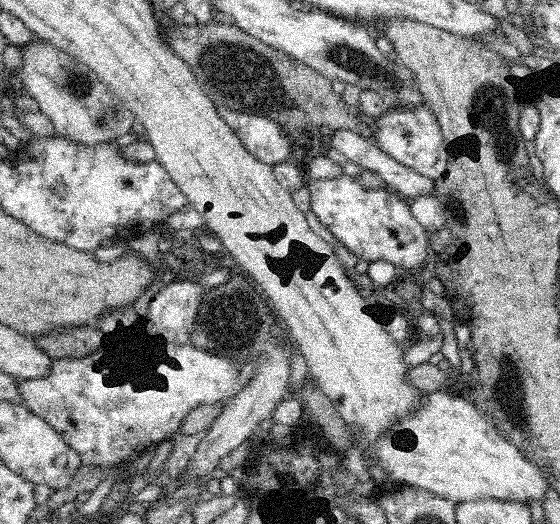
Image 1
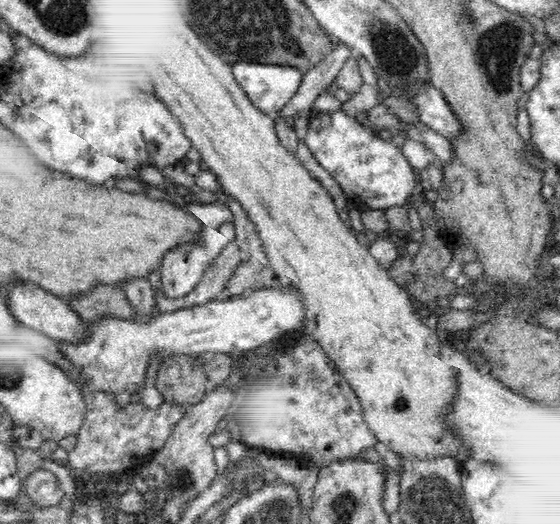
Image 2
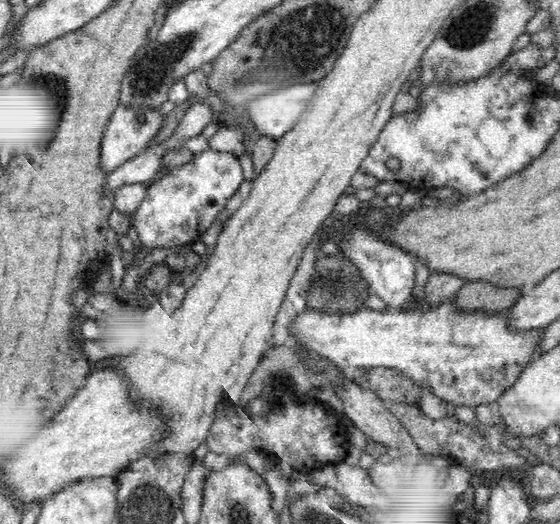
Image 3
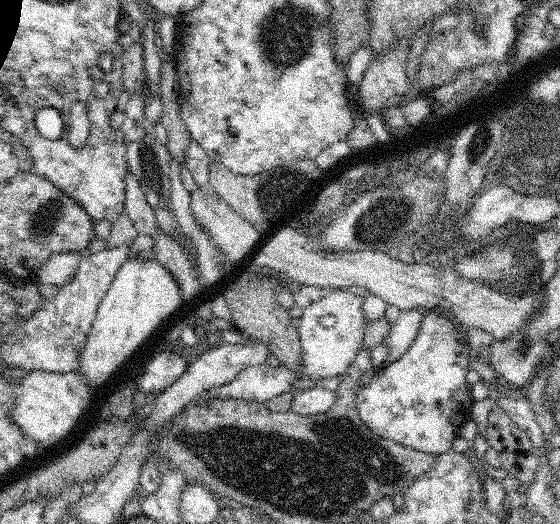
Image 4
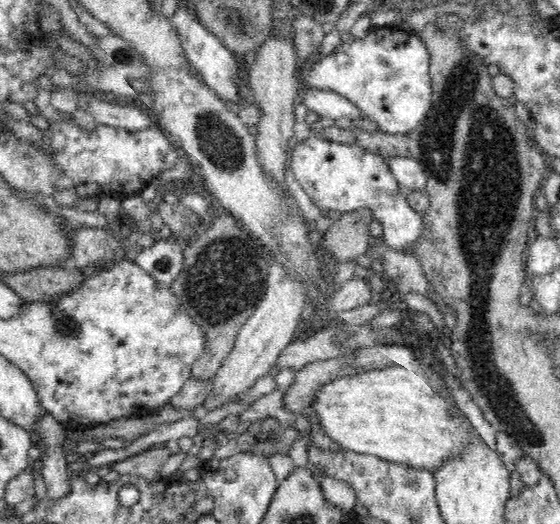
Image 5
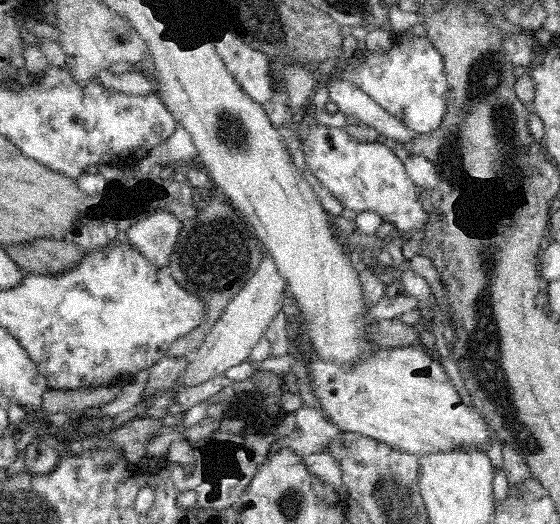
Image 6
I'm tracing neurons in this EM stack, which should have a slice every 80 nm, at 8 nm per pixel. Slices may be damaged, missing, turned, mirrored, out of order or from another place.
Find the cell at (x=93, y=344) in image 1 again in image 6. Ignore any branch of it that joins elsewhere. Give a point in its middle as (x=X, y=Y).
(x=47, y=257)

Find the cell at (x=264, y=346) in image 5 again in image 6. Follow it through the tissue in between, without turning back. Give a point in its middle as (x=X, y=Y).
(x=230, y=342)

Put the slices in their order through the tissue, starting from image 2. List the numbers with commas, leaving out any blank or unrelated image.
2, 3, 1, 6, 5, 4

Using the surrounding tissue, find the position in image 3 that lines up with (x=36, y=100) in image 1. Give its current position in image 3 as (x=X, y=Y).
(x=507, y=45)

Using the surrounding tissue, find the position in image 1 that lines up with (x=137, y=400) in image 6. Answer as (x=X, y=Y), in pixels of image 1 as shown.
(x=166, y=472)

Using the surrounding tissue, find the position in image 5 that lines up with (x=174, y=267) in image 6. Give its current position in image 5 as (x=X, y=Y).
(x=185, y=295)

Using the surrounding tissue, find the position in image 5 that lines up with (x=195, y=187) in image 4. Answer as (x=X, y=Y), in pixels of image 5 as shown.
(x=225, y=385)

